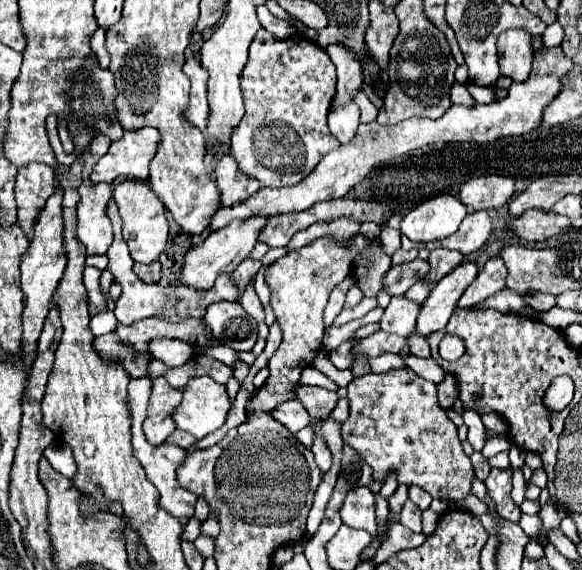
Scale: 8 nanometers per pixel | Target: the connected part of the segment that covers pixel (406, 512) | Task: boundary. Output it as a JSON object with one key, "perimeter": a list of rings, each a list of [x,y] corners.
{"perimeter":[[[408,499],[406,503],[404,503],[404,507],[402,507],[402,513],[400,513],[400,523],[404,525],[404,527],[408,527],[410,531],[414,531],[414,533],[422,533],[422,523],[420,523],[420,515],[422,515],[422,511]]]}

